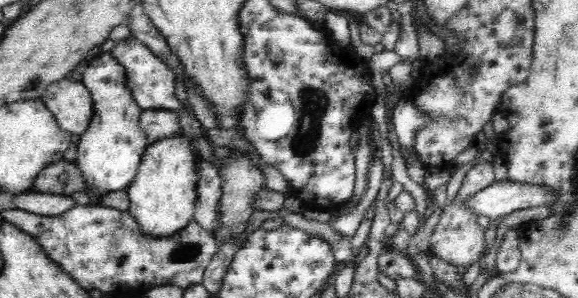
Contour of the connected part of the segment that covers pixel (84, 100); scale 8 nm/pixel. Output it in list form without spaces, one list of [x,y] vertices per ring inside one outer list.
[[[62,79],[49,84],[41,99],[59,123],[60,130],[71,134],[85,132],[95,114],[91,91],[83,82]]]

